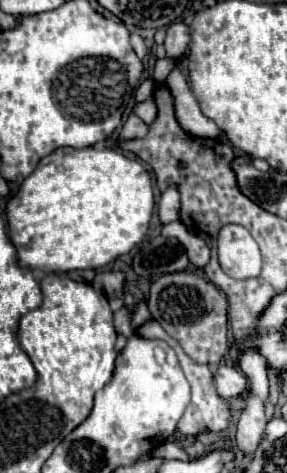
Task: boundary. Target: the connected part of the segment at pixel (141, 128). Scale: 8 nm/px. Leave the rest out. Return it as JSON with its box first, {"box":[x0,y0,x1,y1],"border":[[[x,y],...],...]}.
{"box":[120,115,148,139],"border":[[[130,115],[120,131],[120,139],[138,139],[138,137],[144,137],[146,131],[148,131],[148,125],[140,121],[136,115]]]}

